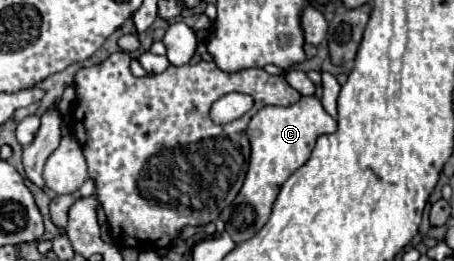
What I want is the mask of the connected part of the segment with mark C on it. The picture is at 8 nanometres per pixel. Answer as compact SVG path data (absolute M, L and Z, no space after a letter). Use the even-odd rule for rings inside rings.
M302 97L290 107L264 107L250 119L246 129L252 147L248 173L232 207L222 211L226 231L236 243L250 239L266 225L282 183L308 161L316 139L324 131L336 131L336 121L324 111L318 97Z

